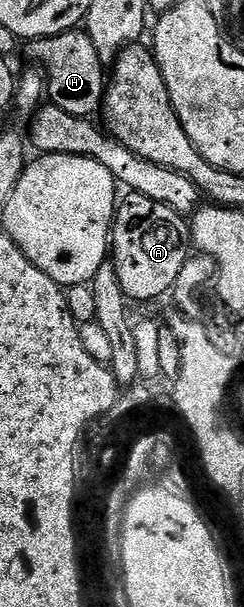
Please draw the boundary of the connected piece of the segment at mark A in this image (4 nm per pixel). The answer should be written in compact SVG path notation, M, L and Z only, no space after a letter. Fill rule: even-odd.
M129 193L118 204L111 230L111 260L130 302L157 301L172 290L191 257L191 225L171 207Z

